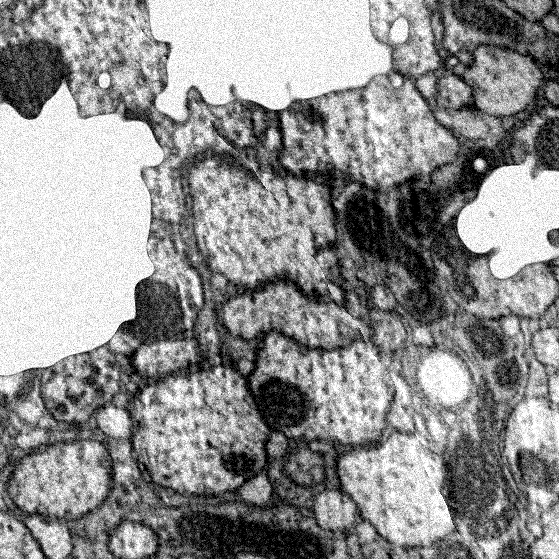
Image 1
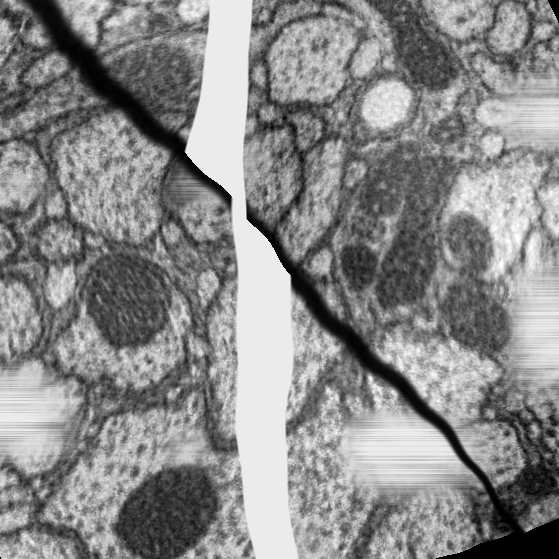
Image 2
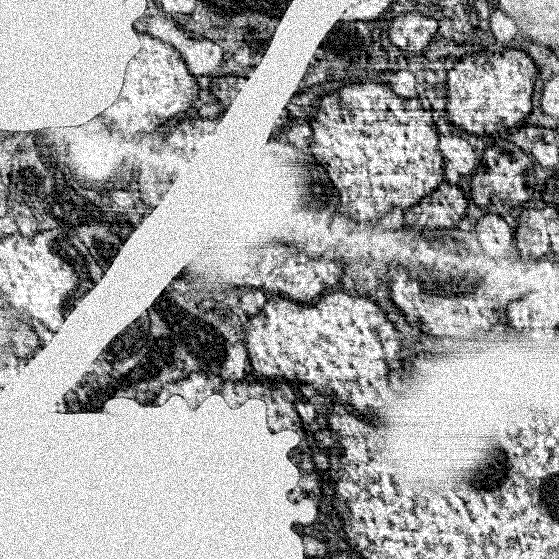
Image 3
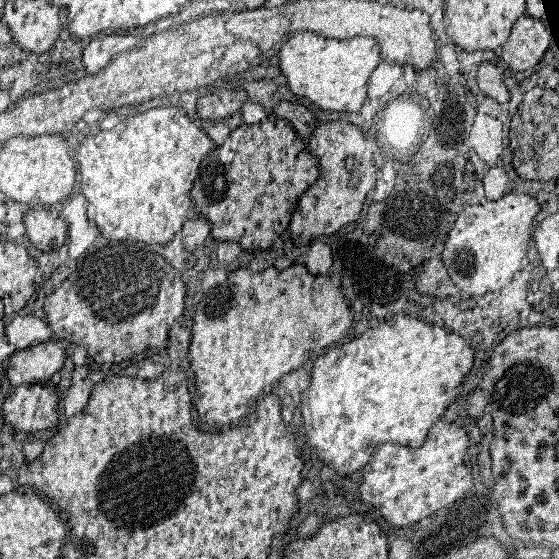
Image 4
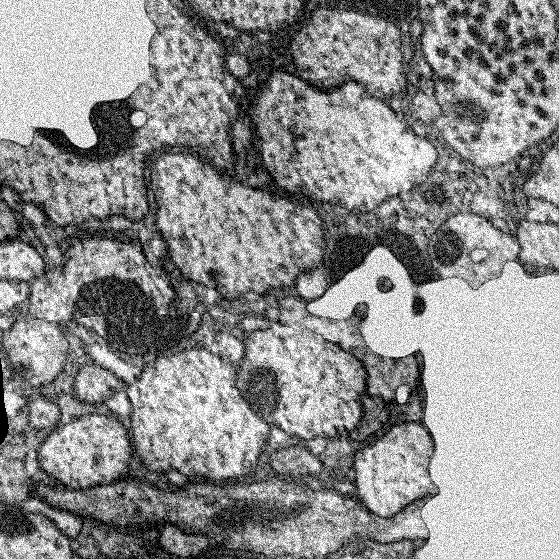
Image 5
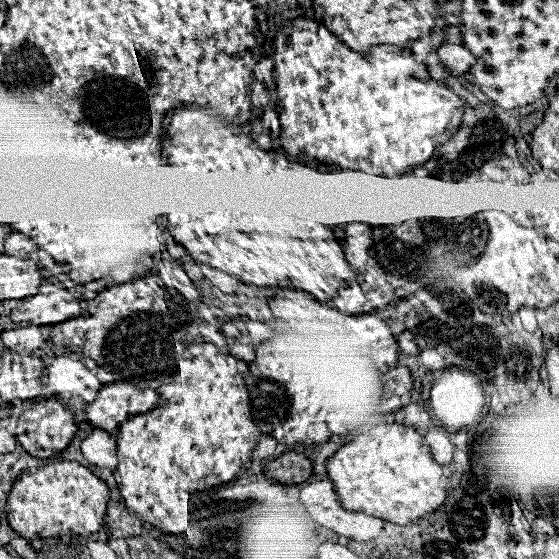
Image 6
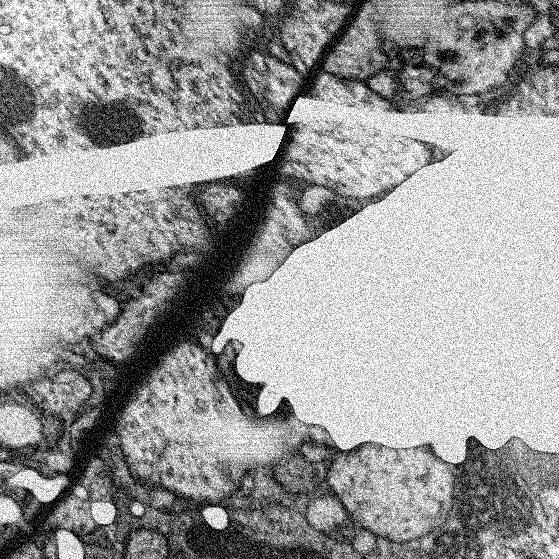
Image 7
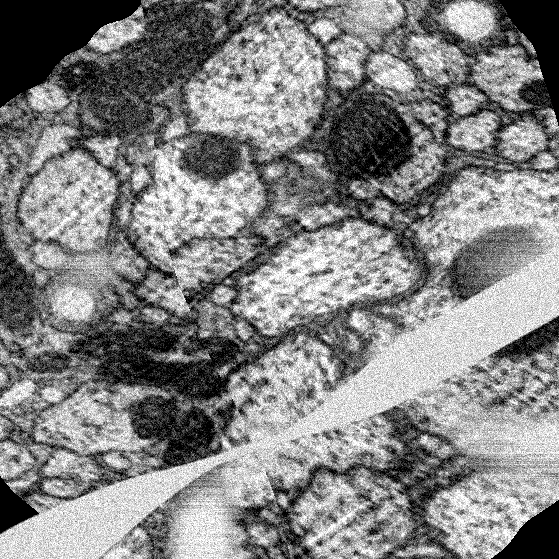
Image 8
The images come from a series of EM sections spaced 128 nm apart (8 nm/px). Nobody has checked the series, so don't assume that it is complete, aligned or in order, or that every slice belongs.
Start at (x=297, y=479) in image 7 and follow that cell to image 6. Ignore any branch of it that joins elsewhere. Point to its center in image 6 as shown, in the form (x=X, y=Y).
(x=291, y=468)

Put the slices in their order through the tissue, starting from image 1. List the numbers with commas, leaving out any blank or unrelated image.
1, 7, 3, 6, 8, 2, 5, 4

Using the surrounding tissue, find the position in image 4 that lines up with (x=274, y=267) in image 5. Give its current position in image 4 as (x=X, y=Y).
(x=293, y=289)

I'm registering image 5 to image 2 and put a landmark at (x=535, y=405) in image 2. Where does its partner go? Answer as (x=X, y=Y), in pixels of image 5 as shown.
(x=445, y=94)

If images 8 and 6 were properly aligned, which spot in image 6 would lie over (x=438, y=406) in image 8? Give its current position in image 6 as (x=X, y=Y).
(x=230, y=52)

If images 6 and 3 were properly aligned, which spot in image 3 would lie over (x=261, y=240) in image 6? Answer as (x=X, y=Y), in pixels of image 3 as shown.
(x=312, y=334)

